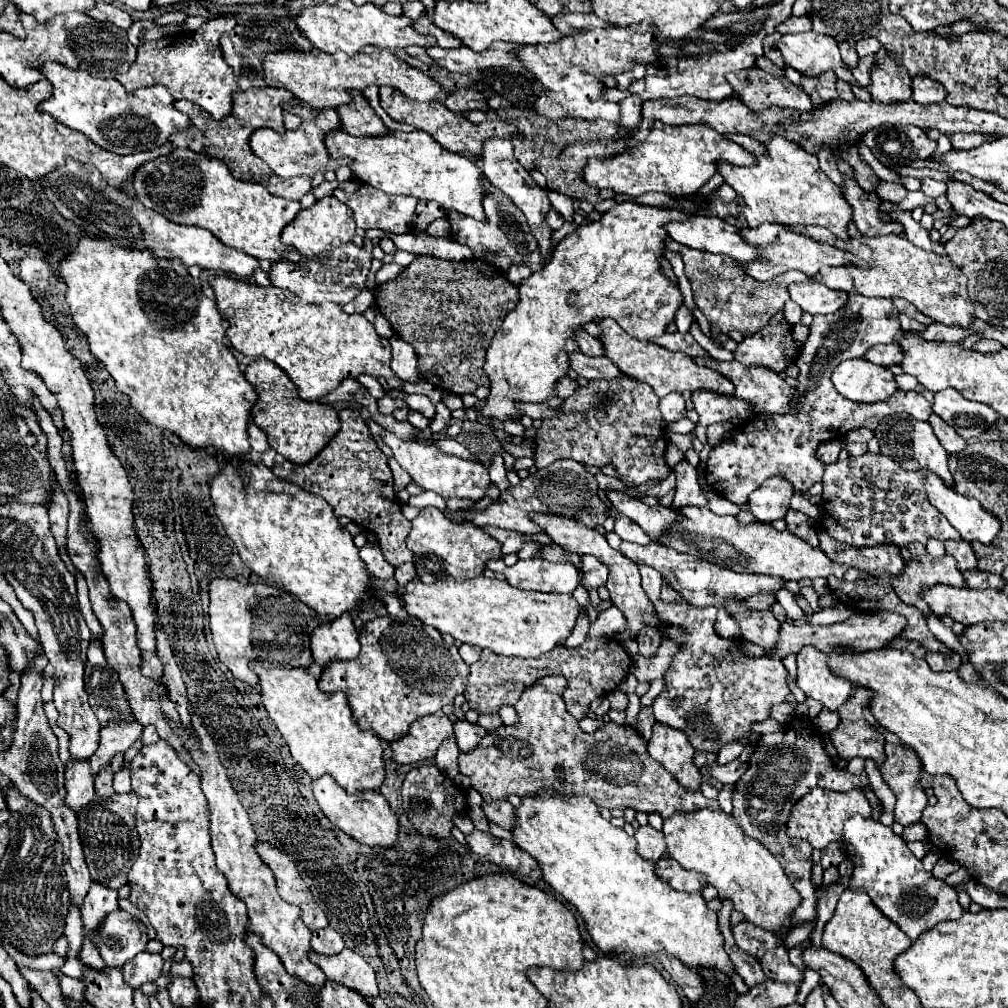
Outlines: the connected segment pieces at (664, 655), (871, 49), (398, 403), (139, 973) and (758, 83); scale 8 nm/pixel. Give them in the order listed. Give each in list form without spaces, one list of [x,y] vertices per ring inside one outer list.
[[[661,643],[653,657],[643,657],[639,653],[633,655],[631,657],[631,661],[633,661],[631,673],[637,677],[637,681],[659,679],[667,671],[667,667],[669,667],[673,655],[677,653],[677,649],[679,649],[679,643]]]
[[[861,39],[855,43],[855,49],[857,49],[857,55],[859,57],[865,57],[865,55],[875,55],[879,49],[881,49],[881,43],[877,39]]]
[[[381,397],[381,399],[377,399],[377,407],[383,415],[391,415],[397,407],[403,407],[403,401],[399,397],[395,397],[395,399],[393,397]]]
[[[143,951],[139,955],[135,955],[135,959],[127,961],[123,965],[123,979],[129,987],[133,989],[139,989],[143,983],[147,981],[155,981],[159,975],[161,975],[161,969],[163,969],[163,957],[161,955],[155,955],[155,953],[149,953],[149,951]]]
[[[745,69],[725,75],[737,97],[753,111],[767,107],[789,107],[797,111],[811,111],[811,99],[803,87],[791,83],[787,77],[775,77],[763,69]]]

